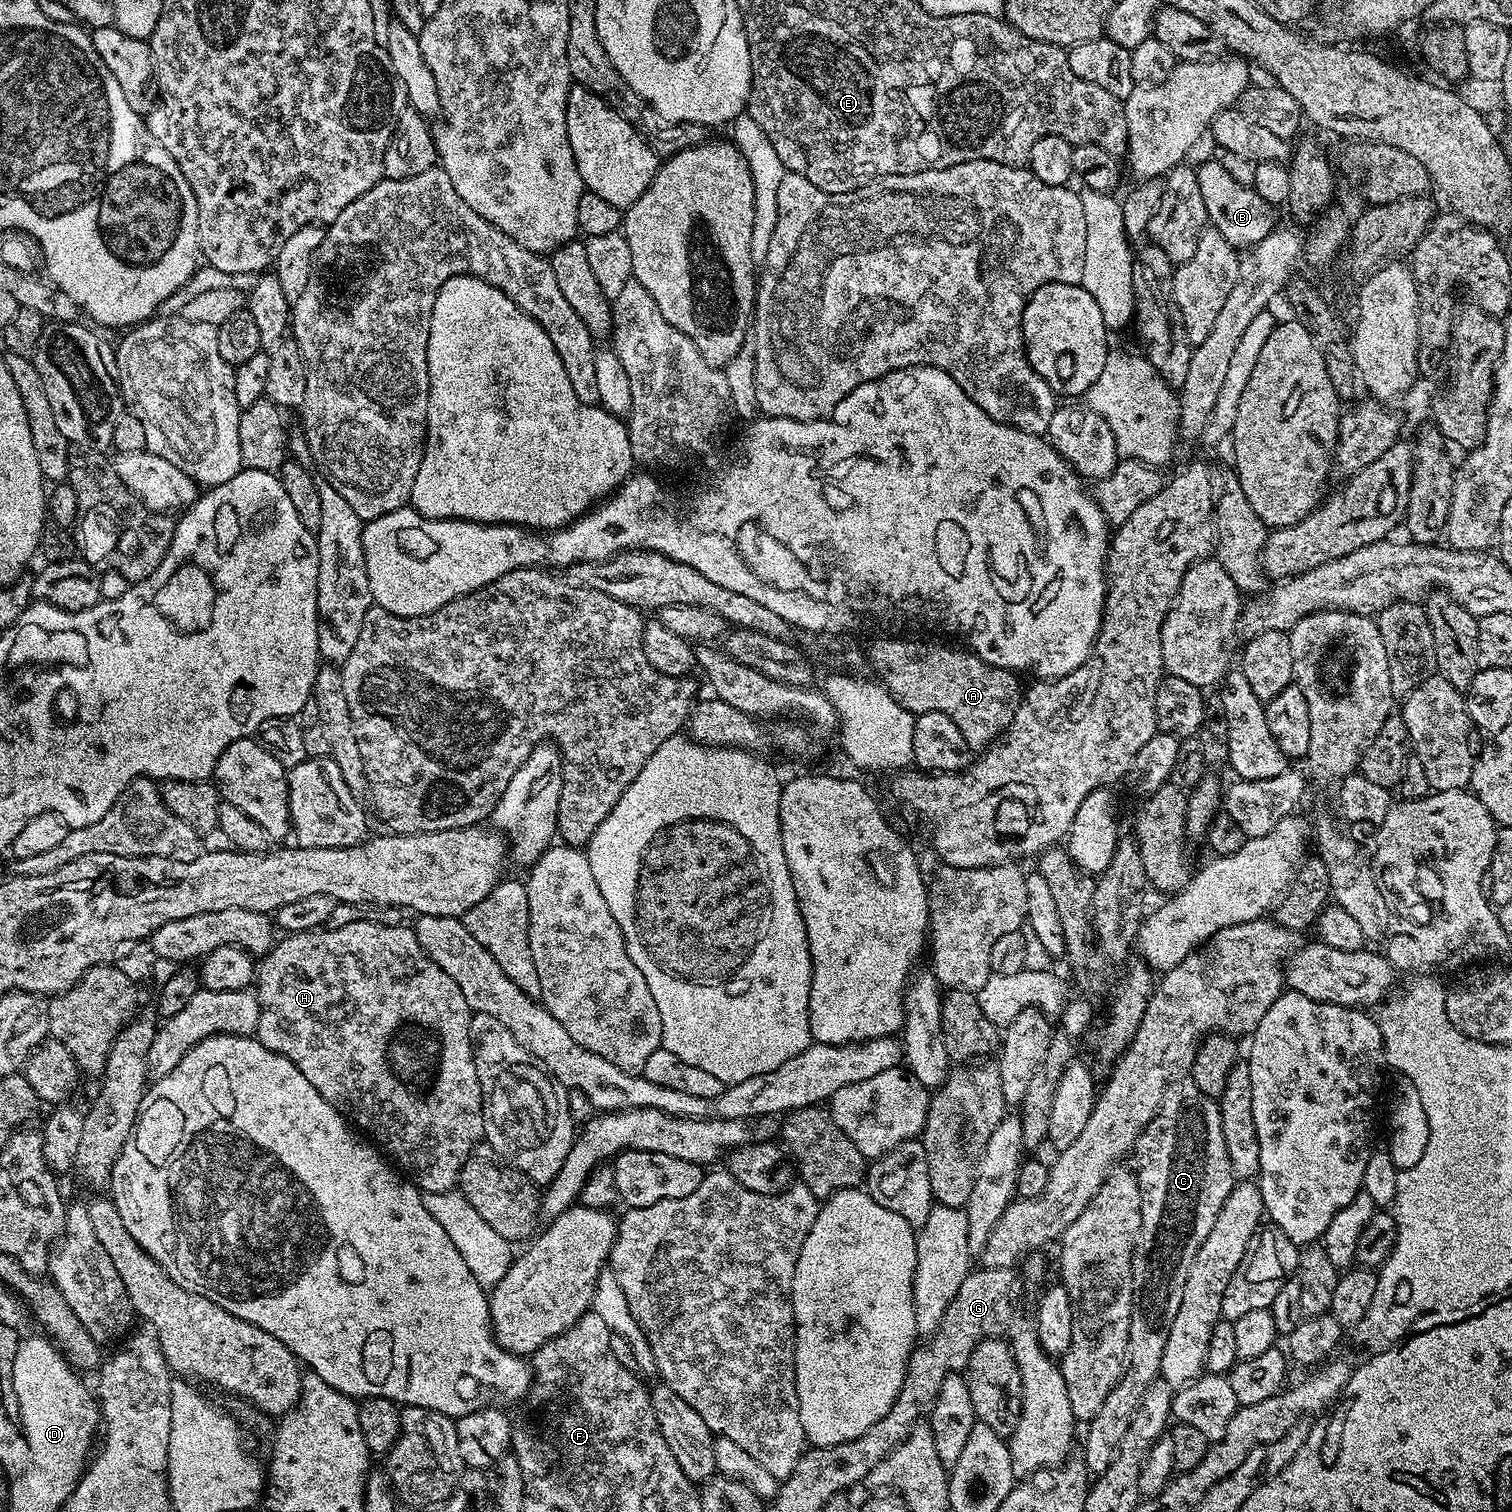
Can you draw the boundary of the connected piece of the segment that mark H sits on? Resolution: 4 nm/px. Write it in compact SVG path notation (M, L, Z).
M365 920L350 922L350 926L314 932L294 932L280 939L273 943L271 952L258 964L254 991L258 998L260 1013L258 1014L258 1026L254 1033L255 1039L271 1052L277 1052L290 1058L290 1062L294 1062L294 1066L298 1066L298 1070L302 1070L306 1082L310 1082L310 1086L314 1086L314 1090L318 1090L318 1094L322 1094L322 1098L326 1098L326 1102L330 1102L330 1106L338 1109L340 1115L351 1121L361 1133L369 1132L373 1136L371 1139L401 1169L405 1168L403 1171L407 1173L421 1193L453 1191L457 1187L460 1171L466 1158L476 1149L477 1144L484 1140L482 1086L478 1082L478 1070L474 1066L472 1031L470 1030L473 1011L466 1002L466 994L462 994L462 990L458 990L458 982L454 982L454 978L450 978L450 974L446 974L446 970L442 970L442 966L435 964L425 954L415 931L399 932L394 925L387 924L387 922L378 924Z

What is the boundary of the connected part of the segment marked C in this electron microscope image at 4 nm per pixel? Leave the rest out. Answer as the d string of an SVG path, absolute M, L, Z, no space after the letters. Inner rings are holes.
M1180 1078L1169 1084L1160 1103L1160 1109L1156 1111L1154 1118L1145 1126L1142 1134L1136 1140L1135 1156L1134 1171L1136 1181L1140 1184L1140 1233L1136 1236L1136 1249L1132 1251L1132 1321L1130 1322L1130 1338L1128 1339L1128 1359L1124 1365L1124 1373L1121 1374L1120 1380L1110 1390L1110 1394L1106 1397L1106 1402L1102 1402L1102 1410L1098 1410L1098 1414L1092 1420L1087 1421L1086 1424L1088 1433L1084 1436L1082 1459L1089 1473L1092 1474L1105 1472L1110 1466L1110 1462L1114 1462L1116 1451L1122 1446L1122 1438L1126 1438L1126 1430L1130 1430L1130 1422L1142 1402L1142 1394L1146 1394L1146 1390L1160 1376L1162 1354L1166 1350L1166 1338L1170 1334L1171 1324L1174 1323L1174 1314L1178 1314L1178 1305L1182 1302L1182 1286L1186 1286L1186 1274L1190 1274L1190 1262L1194 1262L1194 1254L1198 1254L1198 1246L1202 1246L1202 1242L1206 1242L1206 1234L1210 1234L1210 1229L1214 1227L1214 1222L1218 1222L1218 1214L1222 1210L1222 1206L1226 1202L1234 1183L1232 1167L1230 1166L1230 1154L1226 1152L1226 1138L1222 1135L1220 1105L1213 1097L1202 1094L1202 1090L1190 1078Z

